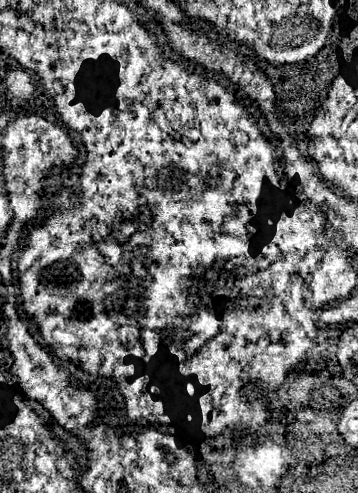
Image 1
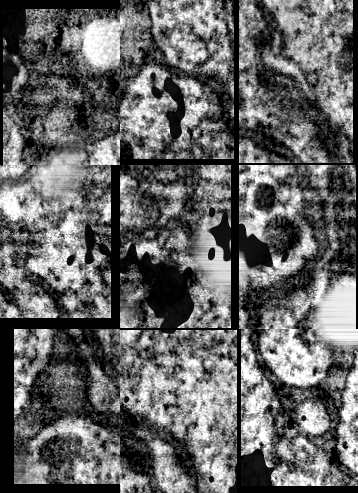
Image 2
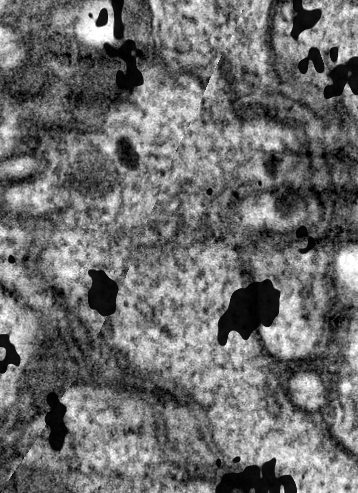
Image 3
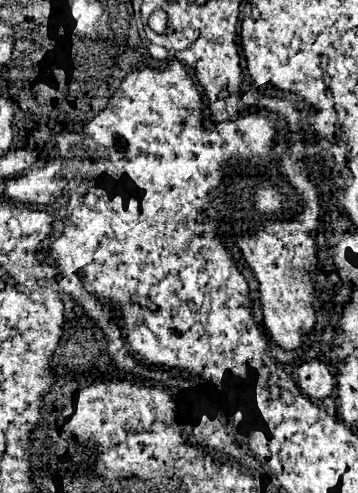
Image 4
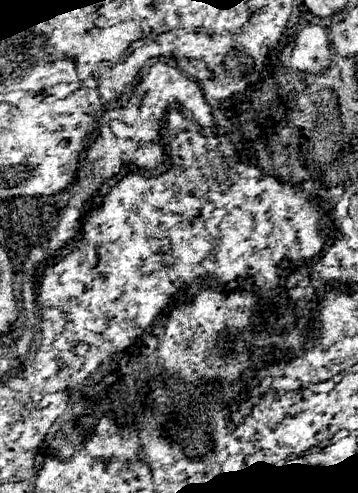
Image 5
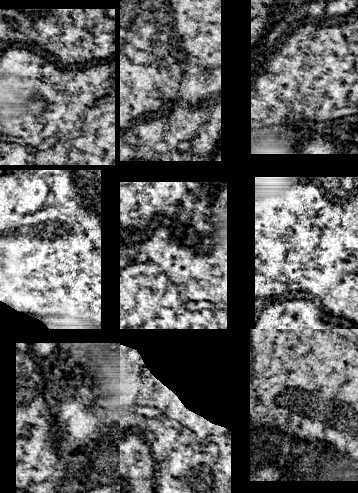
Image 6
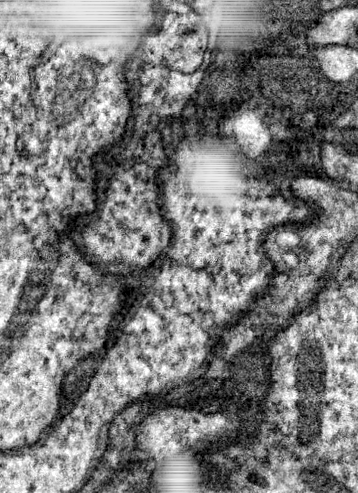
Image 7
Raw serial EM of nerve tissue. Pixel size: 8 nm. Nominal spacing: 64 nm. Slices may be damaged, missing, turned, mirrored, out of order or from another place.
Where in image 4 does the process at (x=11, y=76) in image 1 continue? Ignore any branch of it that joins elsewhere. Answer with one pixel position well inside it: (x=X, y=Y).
(x=315, y=378)

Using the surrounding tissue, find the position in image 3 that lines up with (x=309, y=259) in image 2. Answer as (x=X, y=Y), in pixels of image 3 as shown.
(x=315, y=225)

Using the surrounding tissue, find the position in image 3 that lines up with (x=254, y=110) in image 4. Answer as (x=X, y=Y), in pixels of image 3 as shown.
(x=262, y=120)

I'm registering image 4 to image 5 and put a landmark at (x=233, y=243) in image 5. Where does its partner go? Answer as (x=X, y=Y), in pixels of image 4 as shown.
(x=159, y=171)

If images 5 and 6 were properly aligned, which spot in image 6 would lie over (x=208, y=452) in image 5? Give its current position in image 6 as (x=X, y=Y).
(x=57, y=276)

